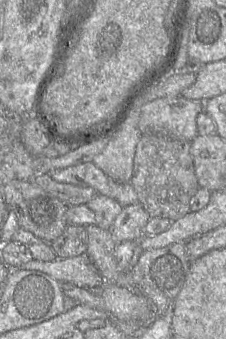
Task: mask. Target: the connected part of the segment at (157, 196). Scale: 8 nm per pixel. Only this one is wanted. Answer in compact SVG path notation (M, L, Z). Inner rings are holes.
M157 133L142 134L136 145L130 183L150 218L175 221L188 214L190 200L199 189L191 155L191 142Z

